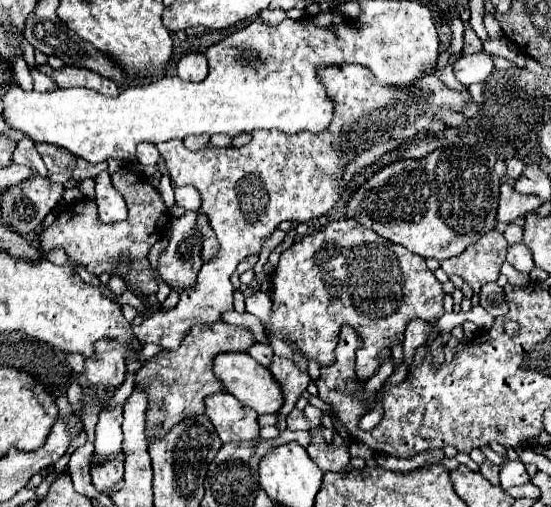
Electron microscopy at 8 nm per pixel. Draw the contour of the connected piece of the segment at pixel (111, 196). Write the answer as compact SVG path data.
M108 170L100 172L96 178L96 204L100 210L100 220L102 222L118 222L126 220L126 202L122 194L112 186Z

